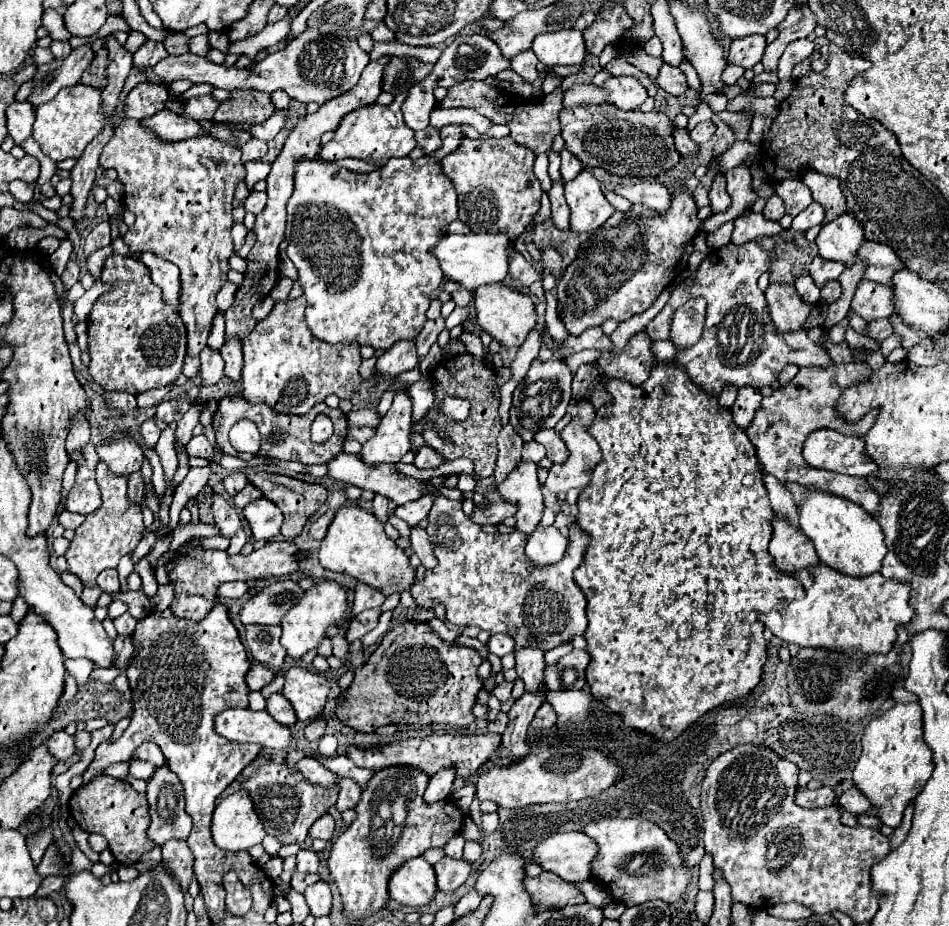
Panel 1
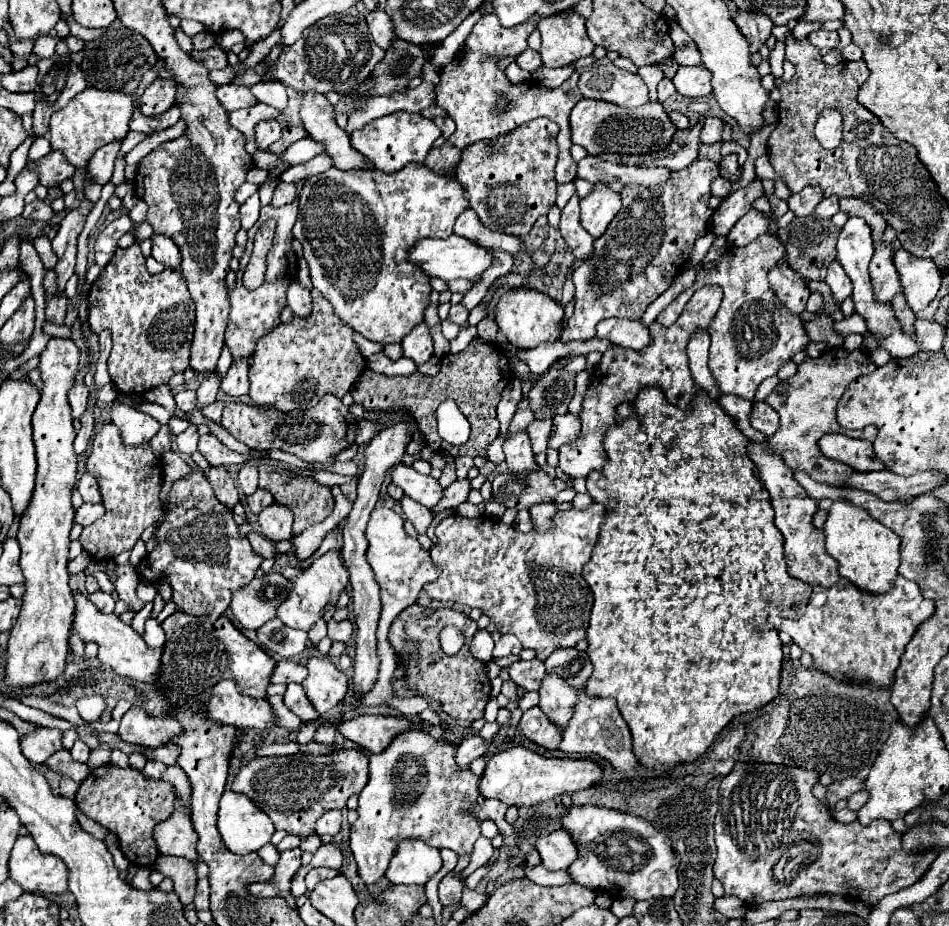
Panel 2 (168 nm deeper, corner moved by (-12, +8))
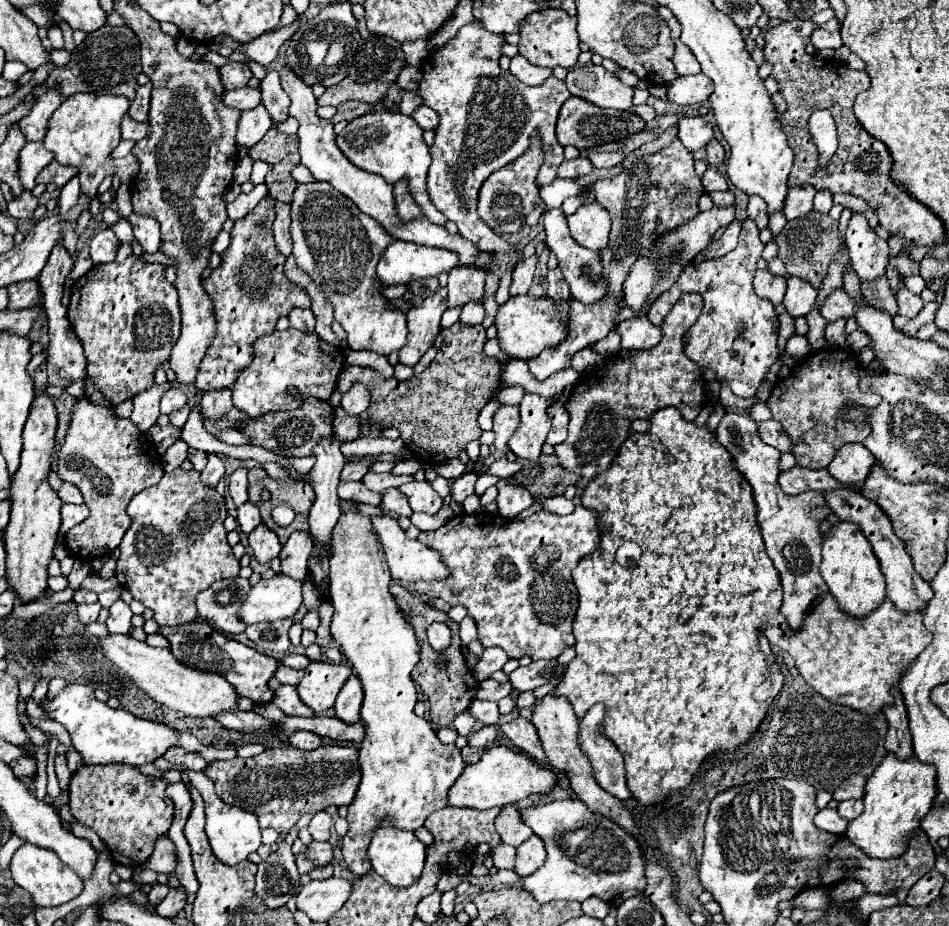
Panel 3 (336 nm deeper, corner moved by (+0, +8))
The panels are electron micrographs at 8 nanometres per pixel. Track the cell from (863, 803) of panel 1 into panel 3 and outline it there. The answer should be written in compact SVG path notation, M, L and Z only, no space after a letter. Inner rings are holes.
M853 798L851 800L845 800L845 802L839 804L837 812L845 820L853 820L853 818L857 818L863 812L863 800L853 800Z

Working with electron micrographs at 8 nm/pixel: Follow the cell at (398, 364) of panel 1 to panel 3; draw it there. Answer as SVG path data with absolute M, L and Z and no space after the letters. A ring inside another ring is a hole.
M439 288L435 296L425 298L421 306L415 306L407 312L407 344L399 350L399 362L405 366L415 366L421 356L433 346L435 336L439 334L441 314L447 310L447 290Z

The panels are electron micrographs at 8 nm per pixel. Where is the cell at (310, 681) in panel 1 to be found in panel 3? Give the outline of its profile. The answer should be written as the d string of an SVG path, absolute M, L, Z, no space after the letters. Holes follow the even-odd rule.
M309 662L305 676L297 686L299 698L315 712L321 714L335 704L339 690L349 678L349 664L329 664L329 662Z

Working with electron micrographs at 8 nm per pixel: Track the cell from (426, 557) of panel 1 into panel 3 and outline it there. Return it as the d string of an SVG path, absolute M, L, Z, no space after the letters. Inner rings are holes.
M391 488L383 494L383 508L389 510L391 514L405 514L407 518L411 518L411 514L413 514L409 502L397 488Z

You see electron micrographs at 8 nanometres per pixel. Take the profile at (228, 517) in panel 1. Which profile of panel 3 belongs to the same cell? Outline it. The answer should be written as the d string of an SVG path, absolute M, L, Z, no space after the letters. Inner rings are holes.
M209 454L209 462L207 462L205 470L201 472L201 482L203 482L207 488L215 488L215 486L219 484L219 480L223 478L223 474L225 474L225 466L223 466L221 458Z

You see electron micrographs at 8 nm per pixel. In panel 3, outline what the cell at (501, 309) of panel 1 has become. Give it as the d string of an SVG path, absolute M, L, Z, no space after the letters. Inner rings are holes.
M511 296L499 306L495 322L497 340L505 354L521 360L529 360L541 354L543 348L559 344L567 336L567 306L557 306L551 298L531 298L531 296Z

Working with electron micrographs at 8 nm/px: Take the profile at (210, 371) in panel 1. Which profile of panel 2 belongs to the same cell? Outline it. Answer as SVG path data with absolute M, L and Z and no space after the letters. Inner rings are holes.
M209 374L209 378L197 390L197 410L203 410L205 406L209 406L209 404L215 402L219 384L221 384L221 378L215 376L215 374Z

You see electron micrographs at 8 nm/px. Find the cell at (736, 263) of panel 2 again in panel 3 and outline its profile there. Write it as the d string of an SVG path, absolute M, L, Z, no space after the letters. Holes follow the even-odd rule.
M747 218L743 222L739 244L733 252L705 262L691 262L677 278L677 284L673 284L669 292L663 292L653 302L647 314L649 322L659 326L681 292L699 292L703 296L703 312L687 332L689 340L685 354L701 368L701 372L713 370L717 374L717 380L729 384L733 394L741 398L755 396L759 382L765 378L765 374L781 354L777 348L779 320L775 306L769 304L769 300L759 300L753 290L753 276L761 252L763 242L759 240L759 228L757 224L753 224L753 220Z

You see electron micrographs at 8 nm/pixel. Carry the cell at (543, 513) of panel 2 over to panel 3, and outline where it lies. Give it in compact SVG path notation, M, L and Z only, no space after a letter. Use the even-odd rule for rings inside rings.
M499 480L497 488L499 488L497 506L499 506L501 516L505 518L515 518L517 512L527 510L533 504L533 496L523 486L517 486L517 484L513 486L513 482L509 480Z

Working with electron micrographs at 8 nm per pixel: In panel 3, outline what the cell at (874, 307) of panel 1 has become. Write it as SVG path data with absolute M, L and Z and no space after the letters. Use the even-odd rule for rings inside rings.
M855 212L851 216L845 240L851 264L861 282L873 282L885 274L885 266L889 264L889 246L875 234L863 214Z

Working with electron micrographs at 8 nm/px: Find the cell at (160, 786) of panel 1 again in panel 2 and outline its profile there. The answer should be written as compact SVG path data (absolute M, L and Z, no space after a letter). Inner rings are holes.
M175 800L177 808L173 812L173 816L161 824L157 824L153 838L155 844L159 848L159 854L163 856L179 856L185 860L193 860L197 862L197 832L193 832L191 826L191 816L185 812L183 804L179 800Z

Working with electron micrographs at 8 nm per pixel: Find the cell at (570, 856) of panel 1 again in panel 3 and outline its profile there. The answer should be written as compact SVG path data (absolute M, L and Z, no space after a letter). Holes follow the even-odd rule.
M531 836L517 848L517 862L515 862L515 872L521 876L533 874L541 864L545 862L545 846L541 844L539 836Z

